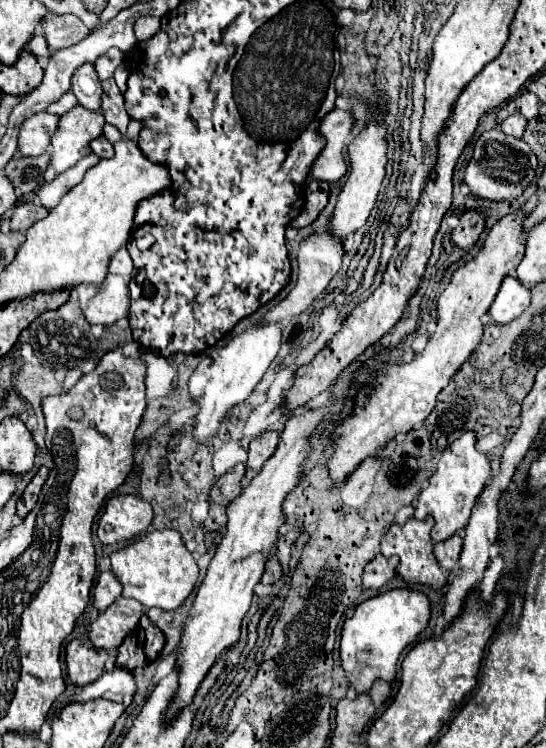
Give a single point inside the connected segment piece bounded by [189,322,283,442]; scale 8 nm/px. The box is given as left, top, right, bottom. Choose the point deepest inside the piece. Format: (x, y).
(227, 376)

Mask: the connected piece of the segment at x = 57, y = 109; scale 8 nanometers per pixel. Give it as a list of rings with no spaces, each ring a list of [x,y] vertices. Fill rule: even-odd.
[[[67,92],[65,96],[61,96],[61,100],[57,100],[57,102],[49,104],[49,110],[47,110],[47,112],[61,116],[61,114],[69,112],[69,110],[71,110],[71,108],[75,108],[75,106],[77,106],[77,98],[75,98],[71,92]]]

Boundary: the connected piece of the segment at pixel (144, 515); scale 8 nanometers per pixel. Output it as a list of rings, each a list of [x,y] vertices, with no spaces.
[[[113,496],[105,504],[105,512],[99,518],[97,538],[103,544],[115,544],[131,540],[145,532],[151,524],[153,510],[149,504],[137,496]]]

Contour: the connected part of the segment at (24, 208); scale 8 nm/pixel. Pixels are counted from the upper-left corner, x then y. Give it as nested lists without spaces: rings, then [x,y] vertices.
[[[25,202],[21,206],[15,208],[13,216],[11,216],[11,230],[19,230],[19,232],[25,232],[29,226],[33,226],[37,220],[45,218],[49,212],[39,206],[39,204],[33,204],[33,202]]]

